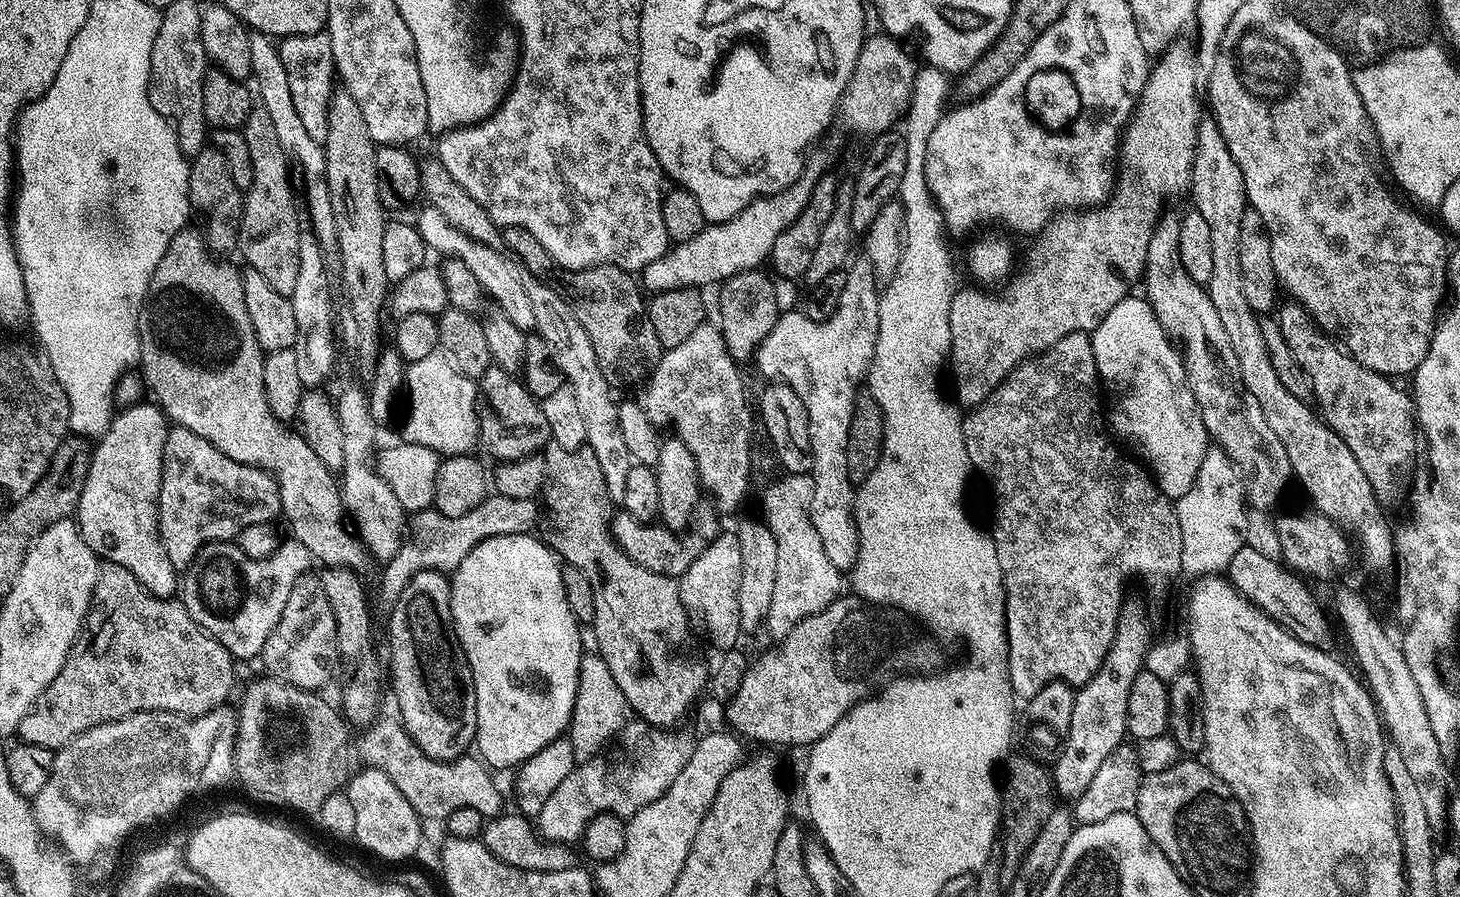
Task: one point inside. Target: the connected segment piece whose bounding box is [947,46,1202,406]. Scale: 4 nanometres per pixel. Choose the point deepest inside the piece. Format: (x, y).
(1079, 268)

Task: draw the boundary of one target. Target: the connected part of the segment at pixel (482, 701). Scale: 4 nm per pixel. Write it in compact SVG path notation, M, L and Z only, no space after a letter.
M520 533L486 538L478 546L474 546L474 550L470 550L470 554L466 554L466 558L462 558L462 562L457 566L456 571L451 573L450 610L452 611L452 621L454 622L458 642L468 659L468 665L472 671L474 690L476 691L478 722L476 723L474 748L479 759L489 769L515 769L531 758L532 755L538 754L548 743L563 737L568 731L568 723L572 720L574 698L578 690L578 670L580 669L580 657L582 655L582 649L580 649L580 631L582 631L582 628L566 602L566 590L562 586L562 574L560 573L561 567L561 561L545 541L543 544L536 537L536 534Z

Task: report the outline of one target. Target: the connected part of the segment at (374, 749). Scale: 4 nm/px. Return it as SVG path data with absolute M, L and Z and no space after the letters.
M376 719L359 733L360 756L367 767L382 770L398 786L402 798L414 806L421 819L442 822L462 807L476 809L486 818L501 813L500 790L490 776L491 771L477 757L463 756L454 761L432 759L410 738L399 719L384 719Z

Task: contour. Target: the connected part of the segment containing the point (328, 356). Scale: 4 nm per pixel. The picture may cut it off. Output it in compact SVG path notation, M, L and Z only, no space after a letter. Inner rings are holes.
M310 230L301 231L298 246L298 279L290 299L298 326L294 358L298 361L298 375L308 390L324 386L336 368L338 330L334 325L334 316L332 320L332 294L328 290L328 274L324 270L324 259L326 258L320 243L316 241L316 235Z

